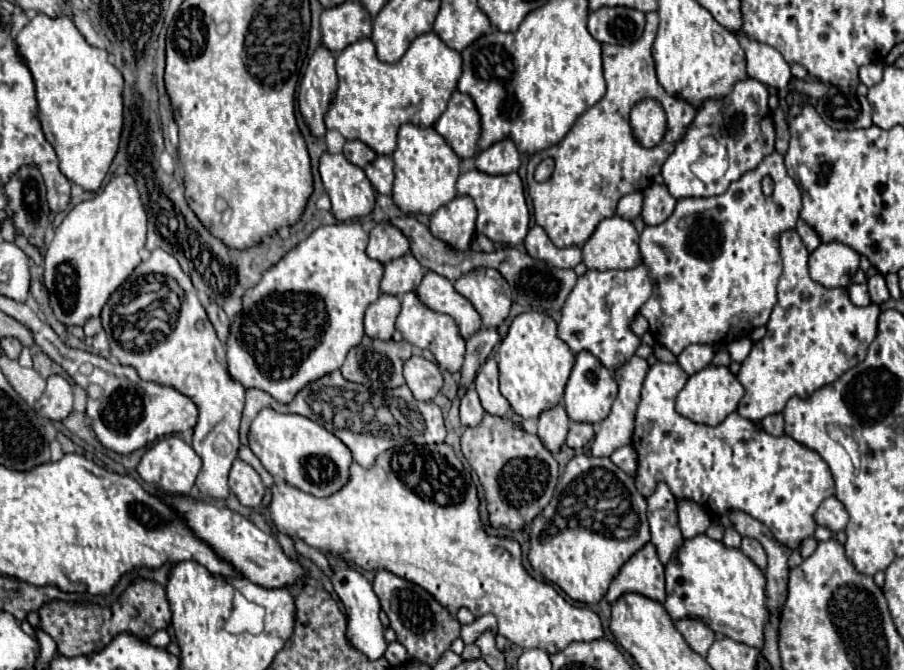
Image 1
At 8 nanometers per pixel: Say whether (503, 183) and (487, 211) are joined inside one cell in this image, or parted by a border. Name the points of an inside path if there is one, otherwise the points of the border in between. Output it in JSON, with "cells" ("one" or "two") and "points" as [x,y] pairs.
{"cells":"one","points":[[503,194],[490,211]]}

